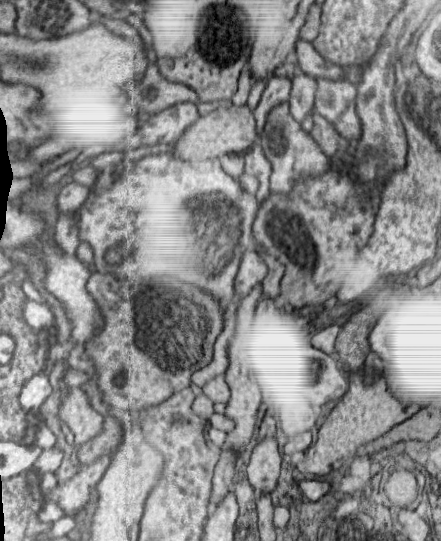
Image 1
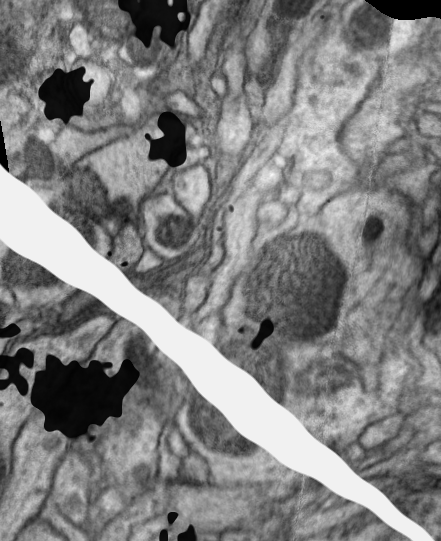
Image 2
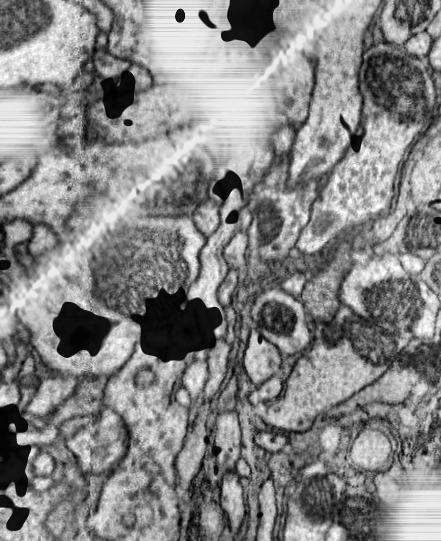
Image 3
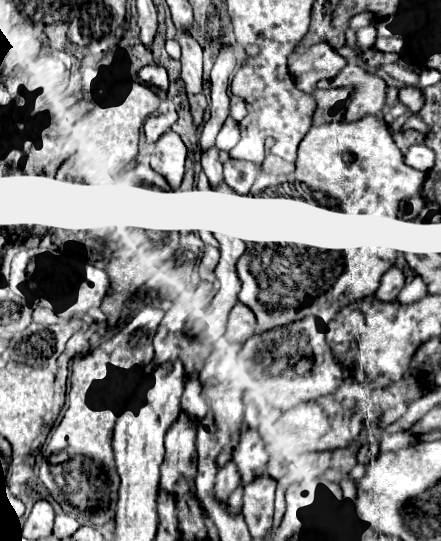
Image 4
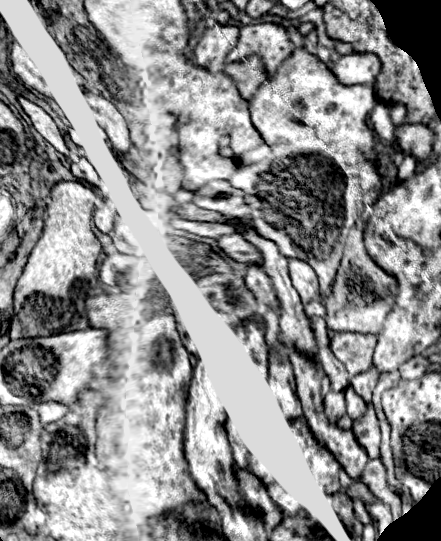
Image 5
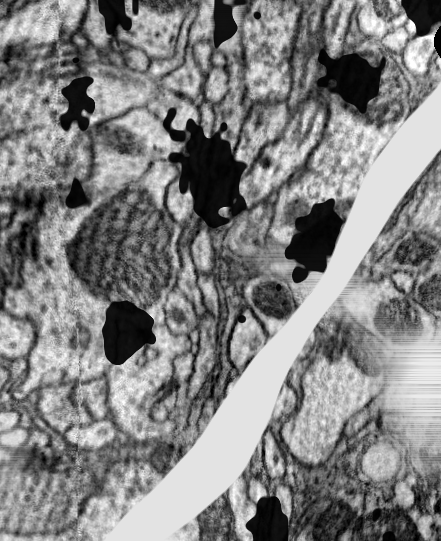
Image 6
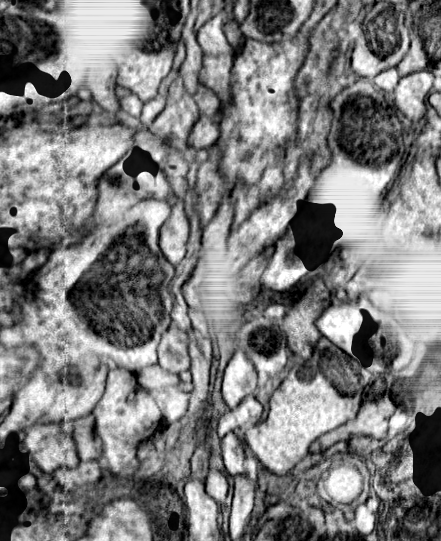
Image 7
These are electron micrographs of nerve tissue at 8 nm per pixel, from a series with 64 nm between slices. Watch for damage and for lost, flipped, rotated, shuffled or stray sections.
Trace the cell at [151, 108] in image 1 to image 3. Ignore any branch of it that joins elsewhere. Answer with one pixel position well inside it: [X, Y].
[110, 67]

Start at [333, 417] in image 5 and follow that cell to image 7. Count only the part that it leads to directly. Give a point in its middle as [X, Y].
[205, 134]

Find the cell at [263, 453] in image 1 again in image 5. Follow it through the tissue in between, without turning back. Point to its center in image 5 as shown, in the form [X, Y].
[100, 110]

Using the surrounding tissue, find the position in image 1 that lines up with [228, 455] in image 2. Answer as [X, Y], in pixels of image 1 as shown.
[202, 190]

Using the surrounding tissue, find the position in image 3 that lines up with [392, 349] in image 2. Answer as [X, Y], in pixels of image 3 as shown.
[27, 269]

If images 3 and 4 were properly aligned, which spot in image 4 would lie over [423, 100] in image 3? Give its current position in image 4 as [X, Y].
[52, 472]

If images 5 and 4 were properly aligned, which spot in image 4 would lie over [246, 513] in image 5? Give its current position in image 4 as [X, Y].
[143, 512]

